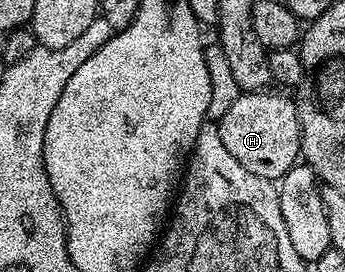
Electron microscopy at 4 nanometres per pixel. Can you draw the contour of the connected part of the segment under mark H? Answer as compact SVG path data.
M265 89L241 93L230 105L226 117L218 120L222 145L238 160L242 169L250 169L254 177L278 181L301 158L300 122L295 102L279 90Z

